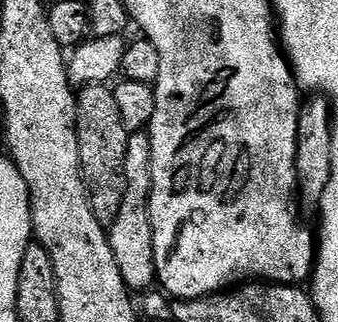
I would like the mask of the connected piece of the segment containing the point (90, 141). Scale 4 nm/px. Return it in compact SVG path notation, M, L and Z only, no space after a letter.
M85 85L77 95L77 136L79 137L79 161L81 175L89 189L89 203L93 207L95 217L102 227L108 229L119 217L119 205L123 205L125 192L125 162L127 161L127 141L130 132L123 125L123 117L119 117L119 104L115 102L112 90L105 85Z

